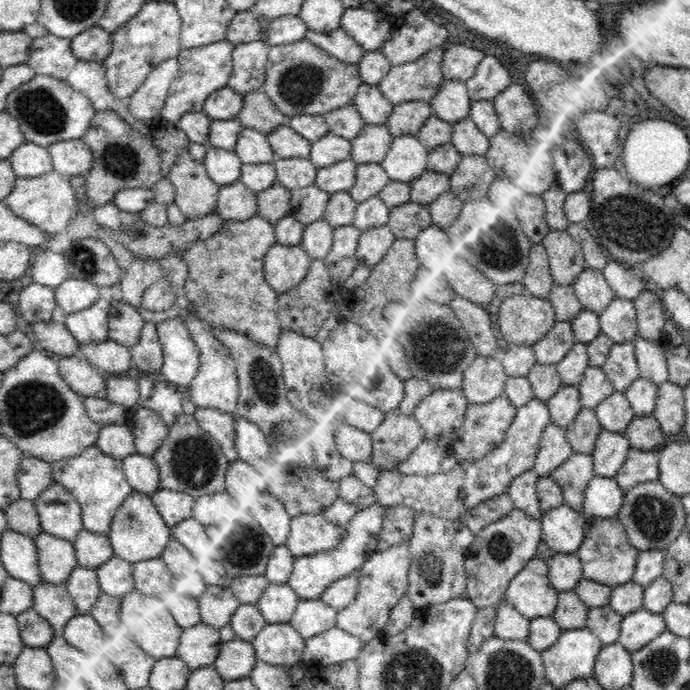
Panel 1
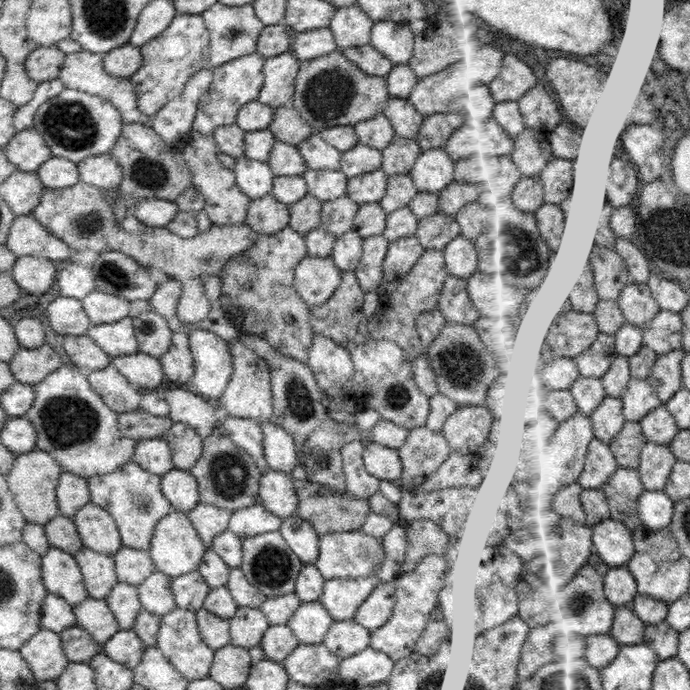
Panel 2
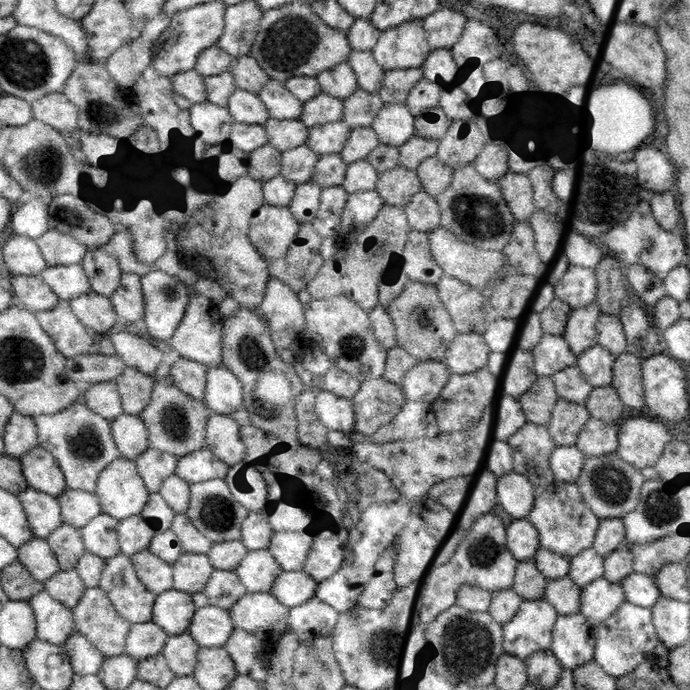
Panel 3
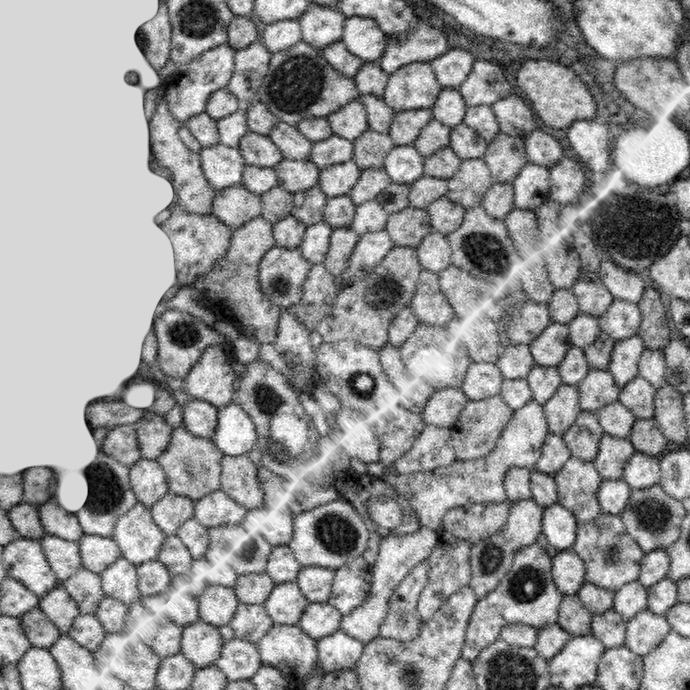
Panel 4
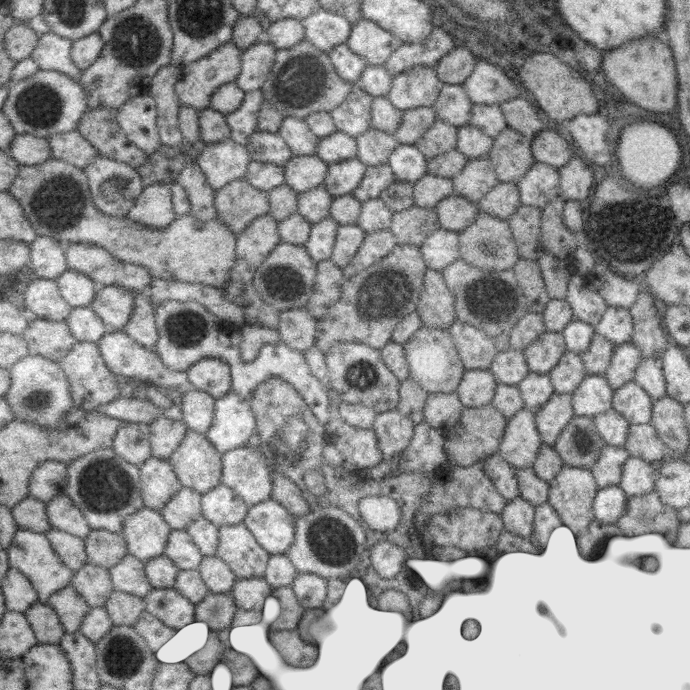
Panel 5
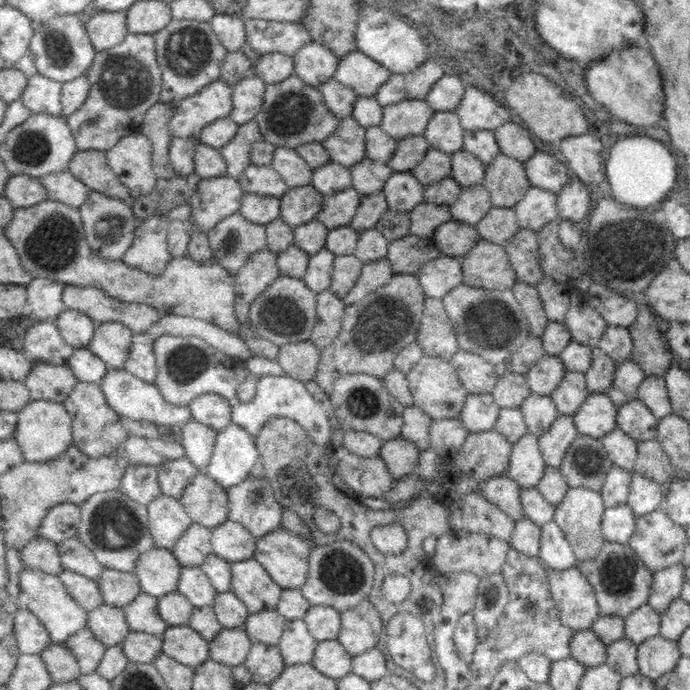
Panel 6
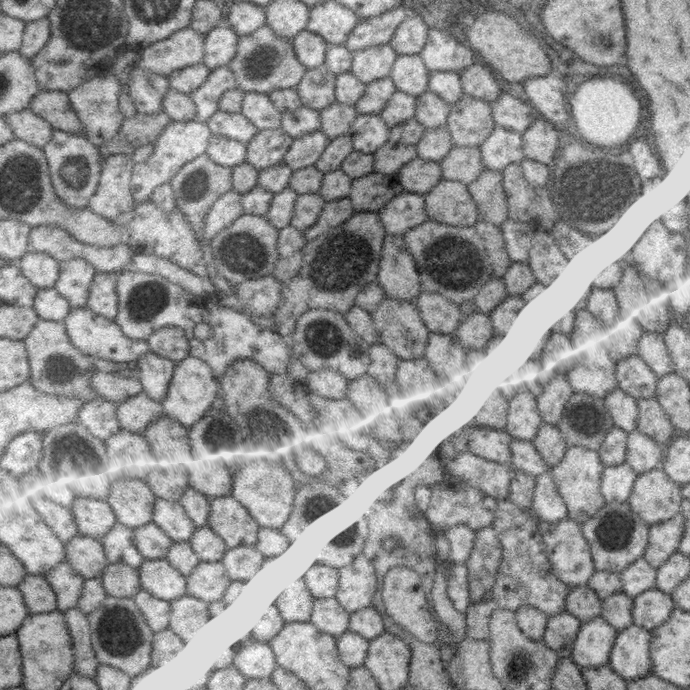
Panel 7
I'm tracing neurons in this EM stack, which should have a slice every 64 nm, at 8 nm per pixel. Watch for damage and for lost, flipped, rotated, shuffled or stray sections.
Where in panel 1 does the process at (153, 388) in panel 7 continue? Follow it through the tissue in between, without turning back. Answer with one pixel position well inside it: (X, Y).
(223, 426)

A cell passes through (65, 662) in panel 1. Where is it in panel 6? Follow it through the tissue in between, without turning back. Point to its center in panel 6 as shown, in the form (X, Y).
(100, 689)

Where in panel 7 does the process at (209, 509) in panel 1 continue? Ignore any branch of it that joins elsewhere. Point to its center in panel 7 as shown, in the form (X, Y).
(209, 475)

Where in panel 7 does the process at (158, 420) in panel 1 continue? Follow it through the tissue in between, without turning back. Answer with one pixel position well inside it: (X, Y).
(136, 414)

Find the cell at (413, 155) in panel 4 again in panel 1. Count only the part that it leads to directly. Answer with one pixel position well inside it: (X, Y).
(409, 160)

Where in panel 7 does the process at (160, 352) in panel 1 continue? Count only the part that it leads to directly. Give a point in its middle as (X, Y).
(105, 299)

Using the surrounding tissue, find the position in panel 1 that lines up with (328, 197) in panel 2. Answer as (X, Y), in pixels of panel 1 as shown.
(298, 186)

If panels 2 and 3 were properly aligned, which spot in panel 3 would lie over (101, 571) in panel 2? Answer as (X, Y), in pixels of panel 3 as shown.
(44, 511)

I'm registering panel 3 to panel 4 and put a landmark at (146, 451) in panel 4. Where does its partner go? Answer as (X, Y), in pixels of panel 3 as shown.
(131, 406)

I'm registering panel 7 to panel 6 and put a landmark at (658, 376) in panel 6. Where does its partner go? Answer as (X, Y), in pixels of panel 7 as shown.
(656, 332)

